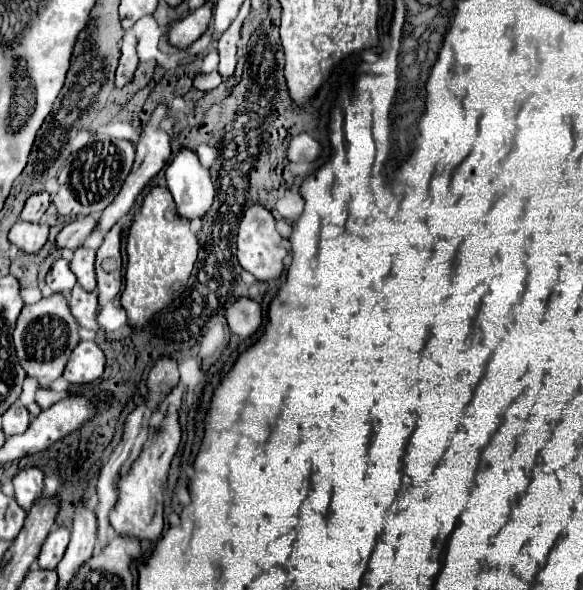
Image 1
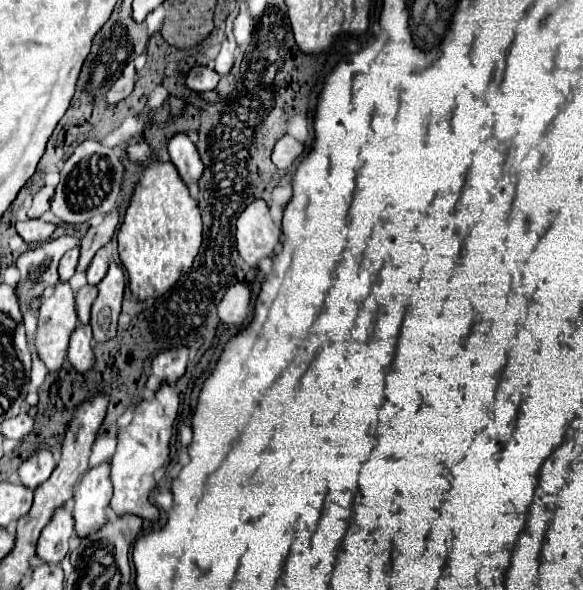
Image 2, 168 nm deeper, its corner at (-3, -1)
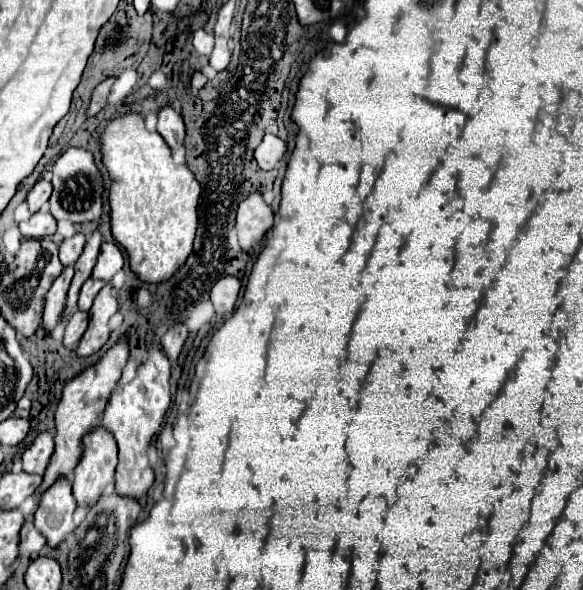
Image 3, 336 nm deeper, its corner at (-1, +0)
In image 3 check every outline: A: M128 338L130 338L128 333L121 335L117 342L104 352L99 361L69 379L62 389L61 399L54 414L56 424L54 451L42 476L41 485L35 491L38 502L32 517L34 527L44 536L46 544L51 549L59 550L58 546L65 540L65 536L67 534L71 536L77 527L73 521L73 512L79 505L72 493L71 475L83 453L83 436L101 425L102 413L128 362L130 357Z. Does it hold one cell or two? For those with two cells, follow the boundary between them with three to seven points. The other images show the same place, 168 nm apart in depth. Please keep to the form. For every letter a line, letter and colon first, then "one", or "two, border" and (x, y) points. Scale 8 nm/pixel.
A: two, border (70, 478), (59, 475), (37, 497)

